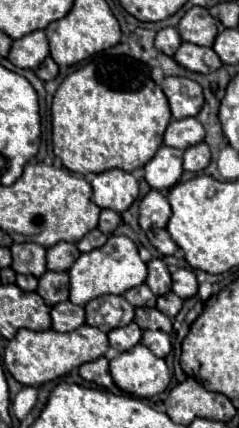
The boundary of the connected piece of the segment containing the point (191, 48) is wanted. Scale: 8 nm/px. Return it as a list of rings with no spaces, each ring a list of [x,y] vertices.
[[[182,43],[174,55],[174,61],[196,73],[212,73],[222,67],[222,61],[212,47],[200,47],[194,43]]]

